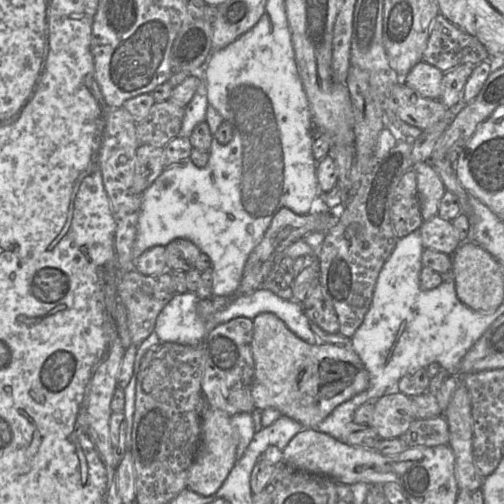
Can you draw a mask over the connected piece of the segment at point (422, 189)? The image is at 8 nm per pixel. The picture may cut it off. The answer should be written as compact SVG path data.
M430 162L416 163L412 169L416 172L421 215L424 221L428 221L438 215L446 188Z

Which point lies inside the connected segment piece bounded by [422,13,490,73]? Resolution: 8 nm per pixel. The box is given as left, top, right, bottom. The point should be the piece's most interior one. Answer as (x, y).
(448, 47)

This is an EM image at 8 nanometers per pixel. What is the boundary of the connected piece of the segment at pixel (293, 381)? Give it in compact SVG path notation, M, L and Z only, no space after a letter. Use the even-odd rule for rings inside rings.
M261 313L253 319L252 355L255 364L252 398L255 408L278 410L304 428L316 428L337 406L363 392L369 385L369 373L349 345L309 344L295 335L274 313Z

